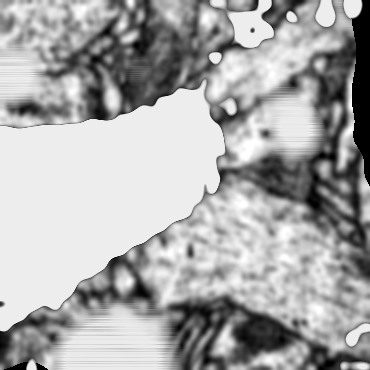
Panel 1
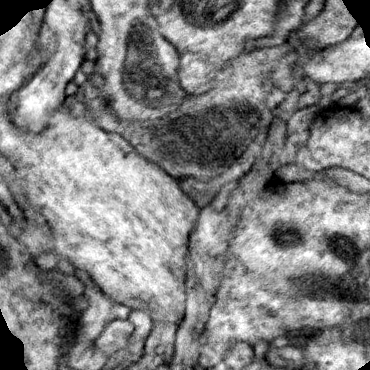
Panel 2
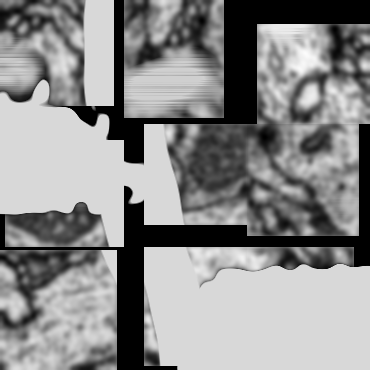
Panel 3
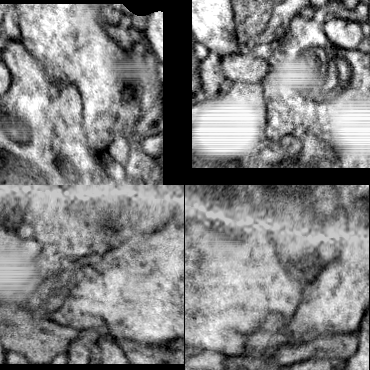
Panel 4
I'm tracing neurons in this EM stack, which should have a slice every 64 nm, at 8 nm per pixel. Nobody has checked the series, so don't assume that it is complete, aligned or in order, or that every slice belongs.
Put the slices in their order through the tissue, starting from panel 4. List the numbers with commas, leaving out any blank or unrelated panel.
4, 2, 3, 1

